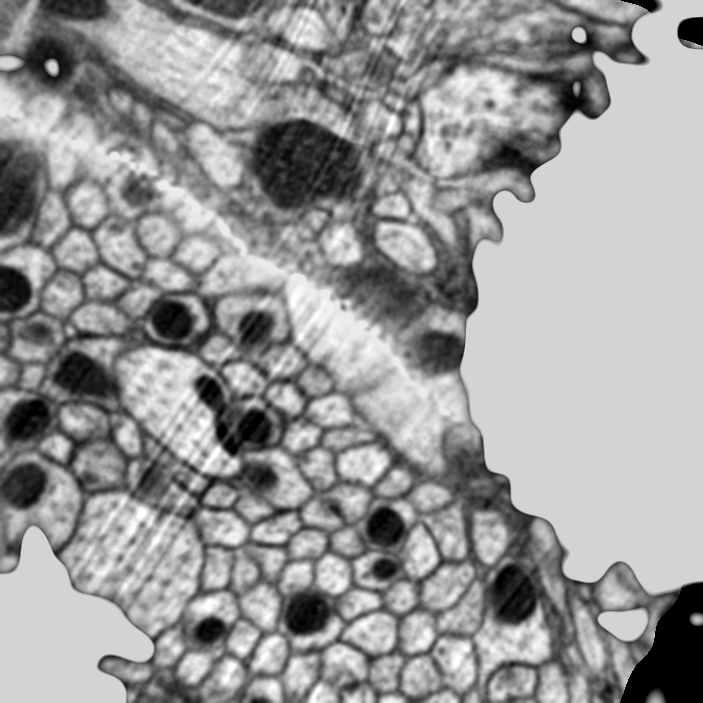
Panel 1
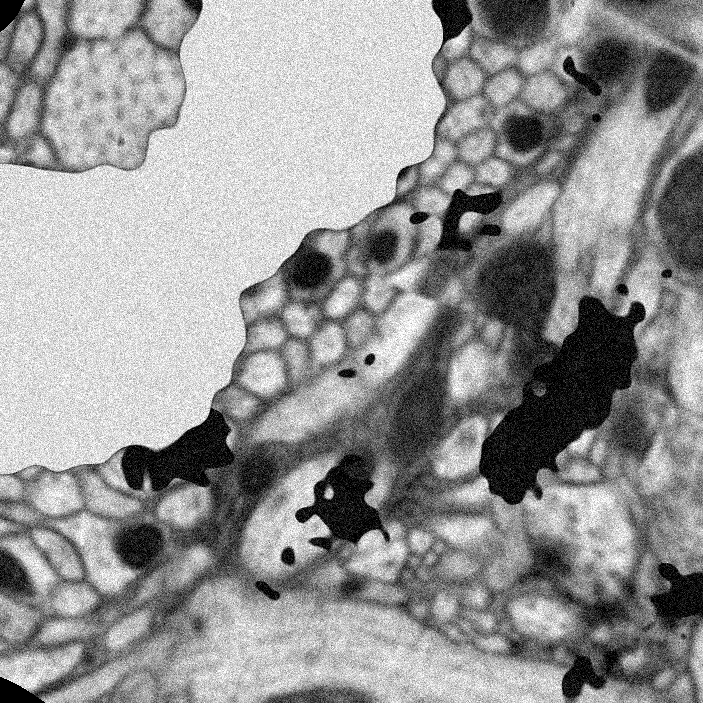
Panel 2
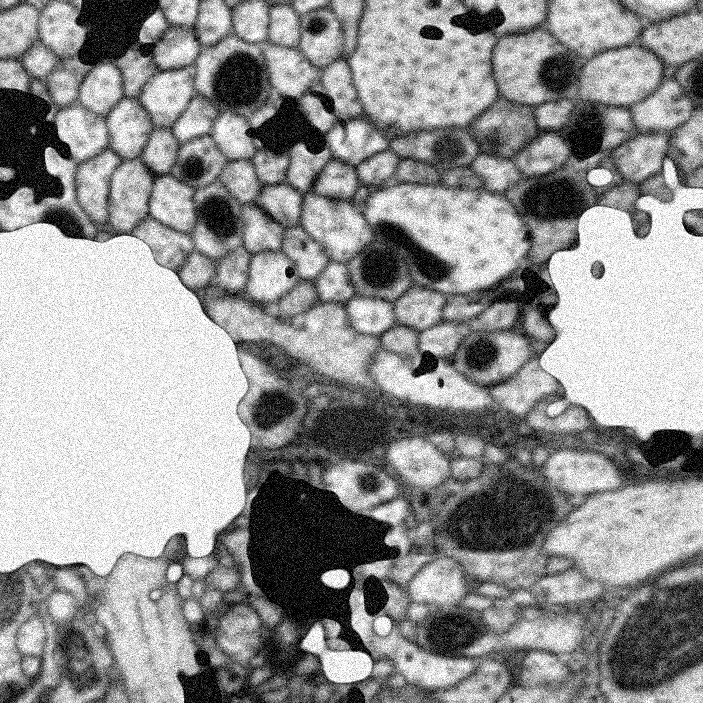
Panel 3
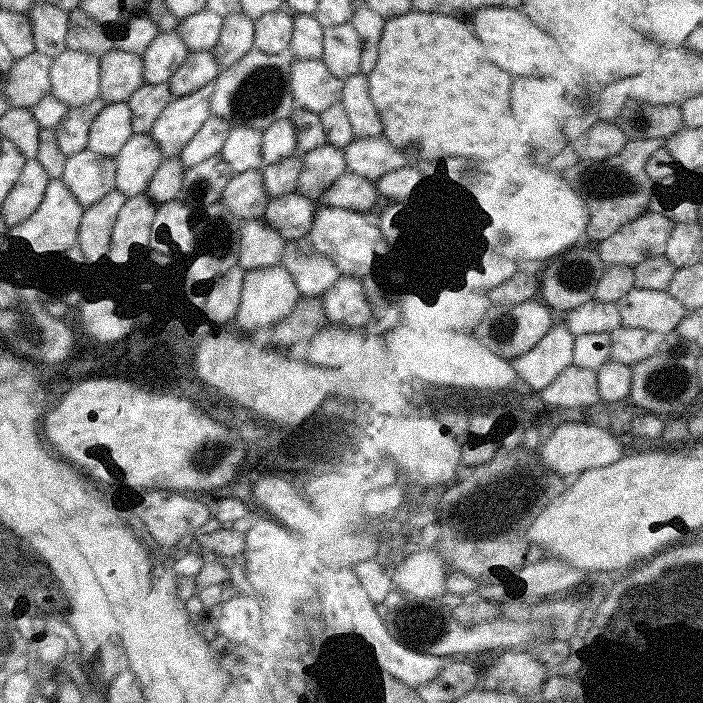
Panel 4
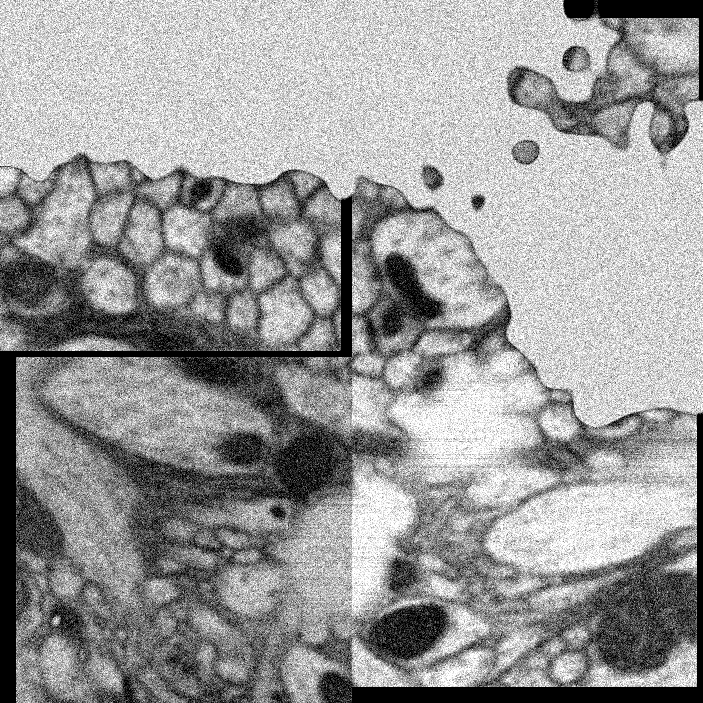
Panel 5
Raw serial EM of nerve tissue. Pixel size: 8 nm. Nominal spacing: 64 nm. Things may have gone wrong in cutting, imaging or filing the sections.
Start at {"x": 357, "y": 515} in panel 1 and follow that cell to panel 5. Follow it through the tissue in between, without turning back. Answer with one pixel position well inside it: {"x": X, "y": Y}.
{"x": 265, "y": 268}

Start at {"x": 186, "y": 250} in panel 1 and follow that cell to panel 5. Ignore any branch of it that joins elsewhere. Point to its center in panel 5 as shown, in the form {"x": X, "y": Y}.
{"x": 527, "y": 394}

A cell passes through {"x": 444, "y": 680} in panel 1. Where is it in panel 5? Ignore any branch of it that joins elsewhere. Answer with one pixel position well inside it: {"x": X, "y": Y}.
{"x": 109, "y": 172}

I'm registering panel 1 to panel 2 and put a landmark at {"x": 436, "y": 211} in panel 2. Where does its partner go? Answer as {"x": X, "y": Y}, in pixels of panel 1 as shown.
{"x": 232, "y": 269}

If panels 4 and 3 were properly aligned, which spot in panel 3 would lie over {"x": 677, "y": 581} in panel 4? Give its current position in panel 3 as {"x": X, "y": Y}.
{"x": 682, "y": 600}

